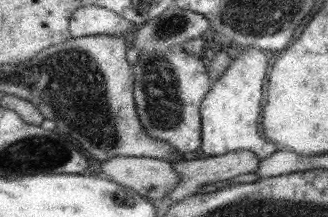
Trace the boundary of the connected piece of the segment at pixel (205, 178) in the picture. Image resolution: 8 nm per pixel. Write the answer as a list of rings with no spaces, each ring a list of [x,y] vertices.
[[[238,150],[219,156],[208,156],[193,160],[173,161],[172,168],[180,174],[178,185],[168,191],[170,199],[182,201],[196,193],[201,193],[200,187],[211,181],[226,181],[236,175],[255,173],[260,165],[260,159],[250,150]]]

